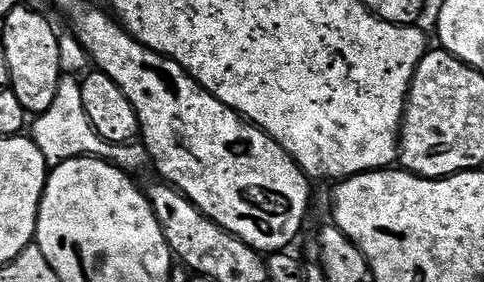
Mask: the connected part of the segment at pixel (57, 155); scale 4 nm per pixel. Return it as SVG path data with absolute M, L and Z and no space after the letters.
M64 80L56 88L56 100L52 100L52 108L40 116L42 122L42 138L40 145L44 152L44 160L47 167L59 166L64 160L89 156L92 158L103 158L106 162L111 162L113 166L119 166L121 170L135 172L148 166L147 150L141 141L125 142L116 144L115 142L105 142L90 127L88 116L84 112L81 93L76 92L76 86L70 80Z

